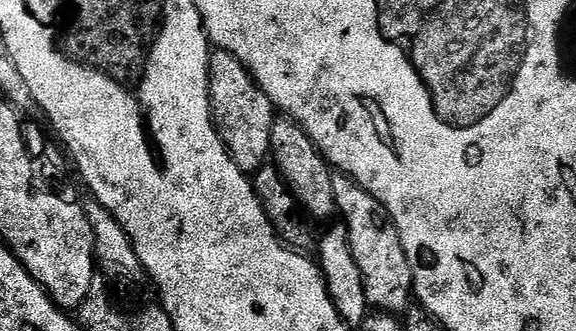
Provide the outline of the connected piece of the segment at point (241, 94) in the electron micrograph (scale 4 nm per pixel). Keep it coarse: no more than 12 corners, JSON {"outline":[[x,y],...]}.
{"outline":[[232,53],[210,57],[210,110],[232,161],[267,166],[276,108]]}

